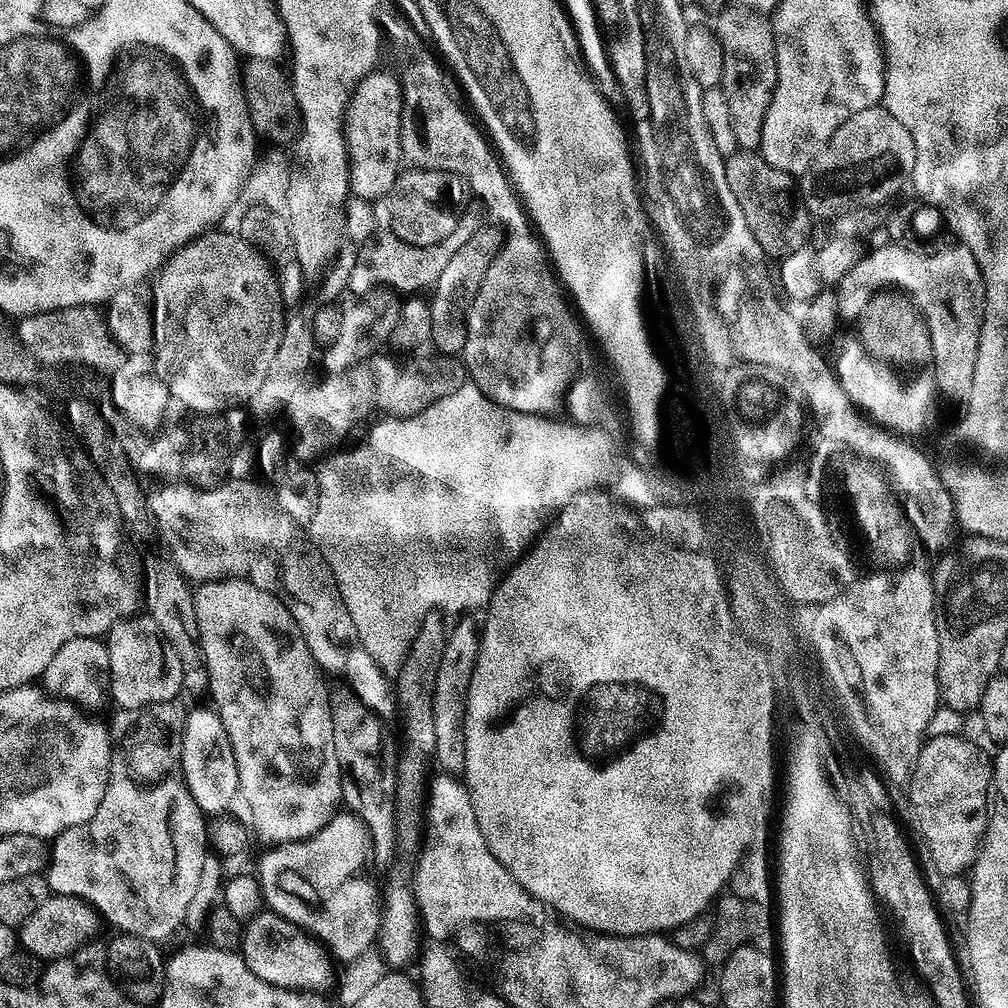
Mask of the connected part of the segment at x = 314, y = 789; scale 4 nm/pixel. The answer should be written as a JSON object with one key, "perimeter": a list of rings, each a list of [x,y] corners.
{"perimeter":[[[209,580],[201,583],[194,592],[194,610],[198,622],[198,634],[200,635],[200,652],[204,655],[204,665],[208,671],[208,692],[212,696],[211,703],[214,710],[222,718],[222,726],[226,726],[226,734],[230,738],[230,746],[234,750],[234,762],[238,766],[237,782],[239,784],[239,799],[248,807],[252,815],[252,824],[256,827],[256,836],[265,840],[265,845],[288,844],[292,840],[305,840],[322,826],[331,822],[337,815],[342,804],[340,794],[340,767],[338,766],[338,754],[334,754],[334,726],[332,725],[332,704],[328,700],[328,688],[324,685],[325,673],[314,662],[314,654],[306,646],[306,638],[302,638],[302,630],[298,630],[298,622],[286,610],[286,606],[274,594],[266,590],[258,590],[248,580]]]}

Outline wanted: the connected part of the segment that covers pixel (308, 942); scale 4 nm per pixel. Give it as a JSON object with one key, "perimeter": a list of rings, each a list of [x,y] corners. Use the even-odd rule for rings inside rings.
{"perimeter":[[[267,910],[257,912],[243,925],[239,951],[246,966],[250,966],[250,970],[254,970],[262,982],[270,982],[274,986],[314,992],[324,990],[334,980],[334,964],[324,945],[309,936],[303,928],[297,928],[286,918]]]}

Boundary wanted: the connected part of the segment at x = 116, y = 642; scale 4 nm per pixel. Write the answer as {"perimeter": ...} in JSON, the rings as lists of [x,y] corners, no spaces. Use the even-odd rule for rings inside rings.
{"perimeter":[[[133,614],[126,620],[119,620],[106,633],[106,643],[110,654],[110,696],[114,704],[116,700],[117,709],[166,704],[181,695],[184,687],[182,662],[178,662],[178,654],[164,641],[151,616]]]}

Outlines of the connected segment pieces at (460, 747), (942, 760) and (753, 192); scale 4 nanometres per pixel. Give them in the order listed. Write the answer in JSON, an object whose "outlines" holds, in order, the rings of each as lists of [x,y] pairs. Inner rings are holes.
{"outlines":[[[[464,614],[457,624],[453,623],[448,630],[446,650],[442,650],[442,662],[438,662],[438,679],[434,681],[434,759],[440,763],[439,771],[444,774],[463,773],[466,766],[466,738],[464,737],[464,719],[466,702],[470,690],[470,678],[480,649],[482,631],[475,615]]],[[[963,735],[934,736],[925,739],[924,747],[916,759],[912,778],[906,785],[906,791],[908,800],[912,803],[912,816],[916,819],[916,828],[924,839],[924,848],[928,851],[933,866],[941,872],[941,877],[947,878],[967,873],[976,863],[980,842],[988,829],[993,765],[989,757],[987,760],[970,741],[963,740]]],[[[756,150],[736,151],[725,159],[724,169],[726,183],[734,198],[738,198],[742,214],[746,214],[746,226],[750,226],[754,238],[758,238],[758,246],[762,246],[765,256],[793,256],[807,245],[804,243],[808,240],[808,231],[814,225],[814,220],[800,199],[794,177],[786,174],[786,170],[774,170],[774,166],[770,166],[770,162],[766,162]]]]}

